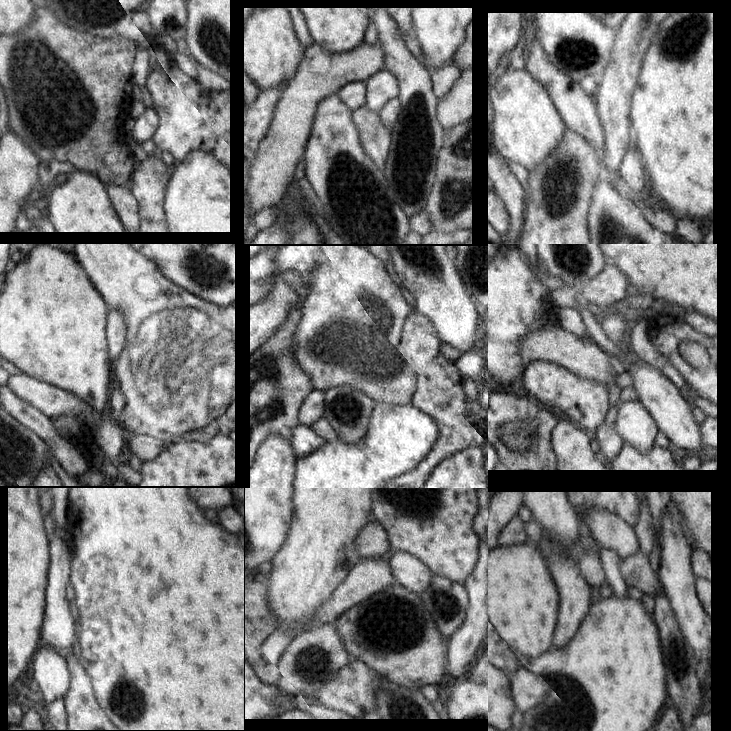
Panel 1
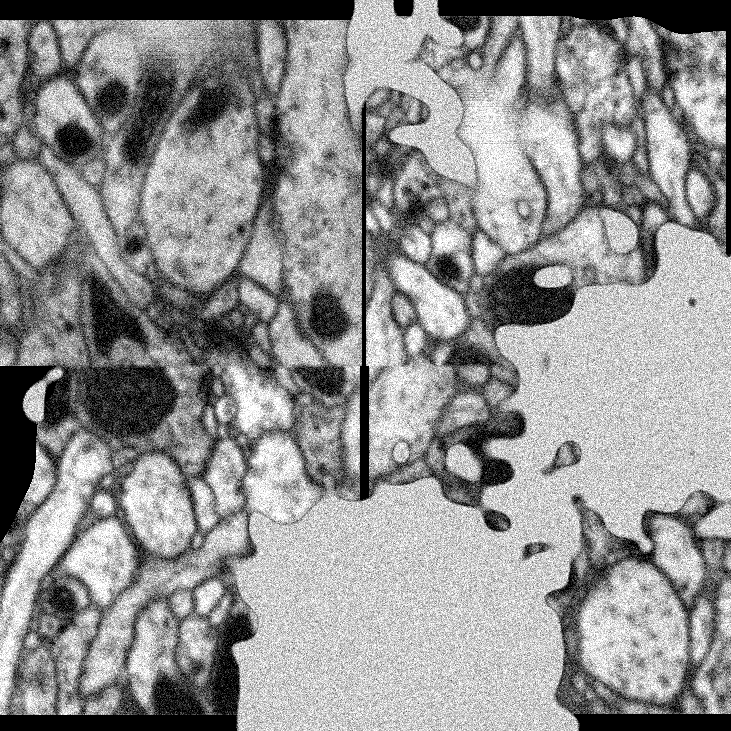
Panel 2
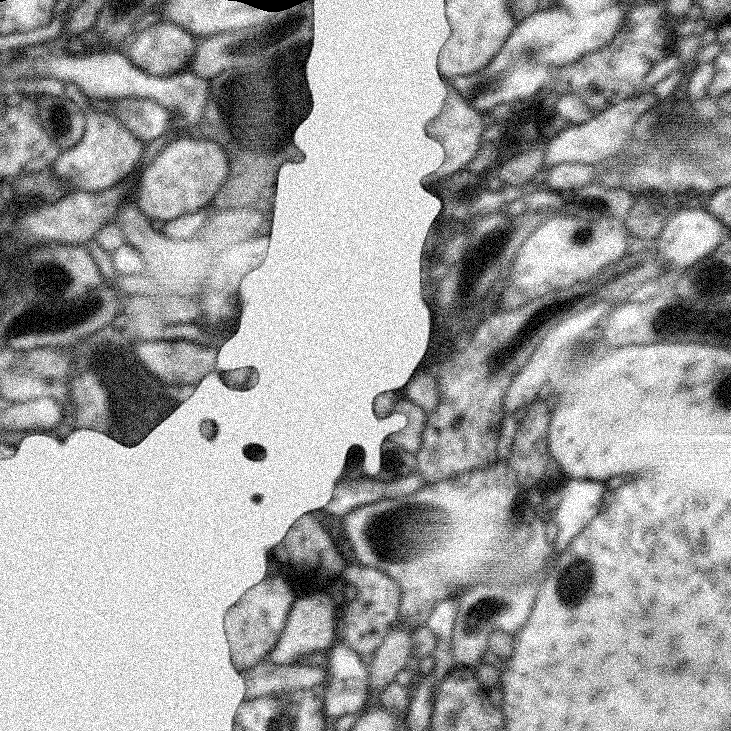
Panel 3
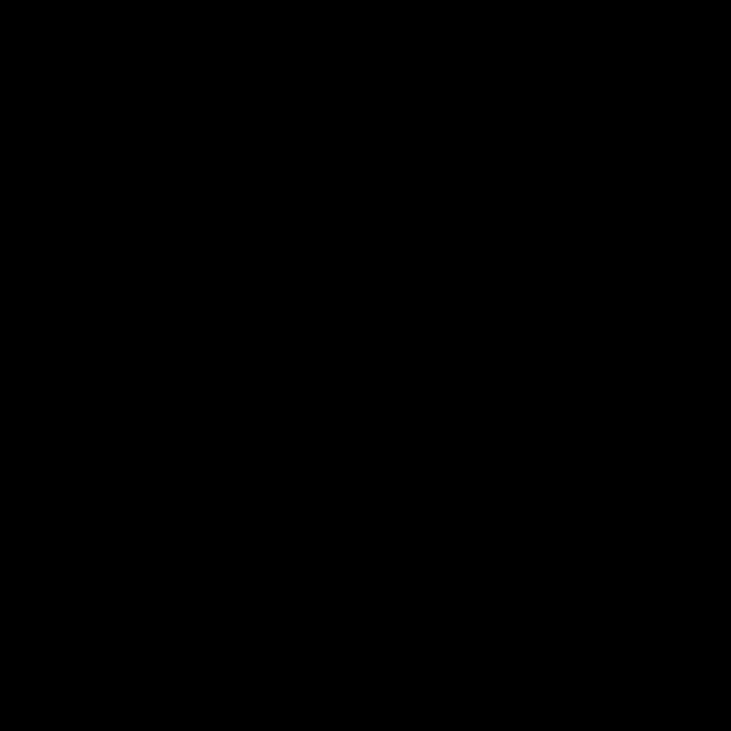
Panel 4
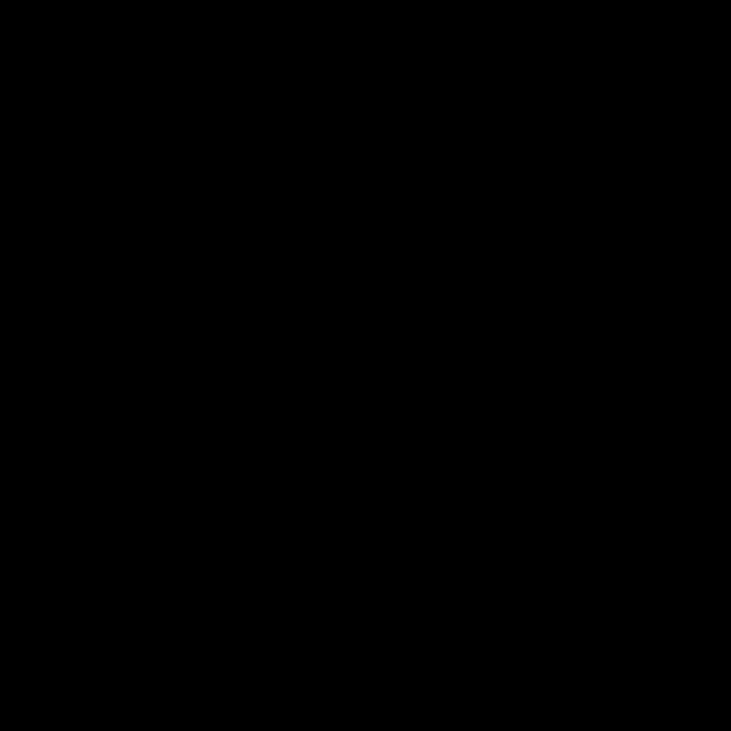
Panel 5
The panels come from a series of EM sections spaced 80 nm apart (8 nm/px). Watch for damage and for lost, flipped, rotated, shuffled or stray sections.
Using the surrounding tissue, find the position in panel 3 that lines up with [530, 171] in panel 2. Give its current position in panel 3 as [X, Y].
[499, 48]

